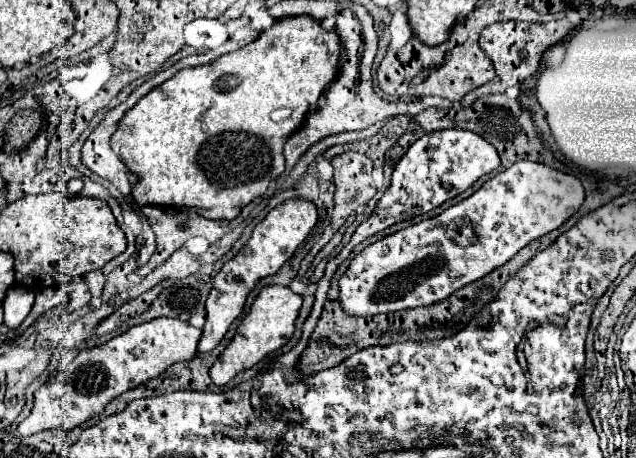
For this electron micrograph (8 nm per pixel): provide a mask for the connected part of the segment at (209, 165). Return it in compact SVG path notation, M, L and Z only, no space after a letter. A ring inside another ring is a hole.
M289 16L289 18L277 20L269 30L261 32L261 36L257 40L253 40L251 44L247 44L247 46L243 46L243 48L239 48L235 52L229 52L225 56L219 56L213 64L181 70L173 78L169 78L165 84L161 84L155 90L151 90L147 96L143 96L141 102L137 102L121 118L115 134L111 136L111 148L123 160L123 164L127 164L127 168L137 176L137 182L135 182L135 186L131 190L133 200L139 206L145 206L145 204L163 206L163 208L167 208L167 206L187 206L187 208L191 208L193 206L205 218L211 218L211 220L231 220L231 218L235 218L241 212L243 206L247 206L249 202L259 198L267 190L269 182L275 180L285 170L283 144L303 124L303 120L309 114L309 110L317 108L317 102L319 102L321 94L325 92L327 84L337 74L339 54L341 54L341 44L339 44L337 32L323 30L321 24L317 20L313 20L311 16Z

